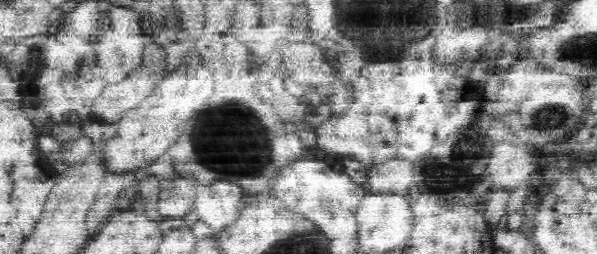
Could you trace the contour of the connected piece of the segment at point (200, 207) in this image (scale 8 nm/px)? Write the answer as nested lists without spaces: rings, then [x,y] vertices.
[[[215,180],[211,185],[201,185],[191,219],[198,219],[213,226],[215,232],[227,229],[237,218],[246,202],[243,188],[227,180]]]

